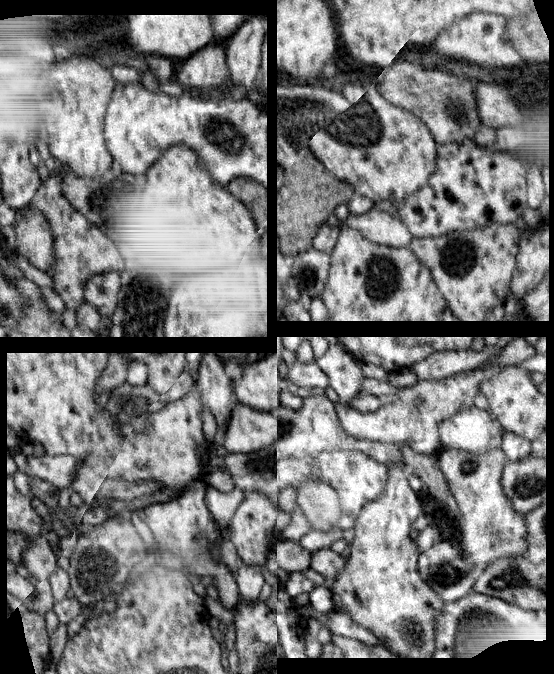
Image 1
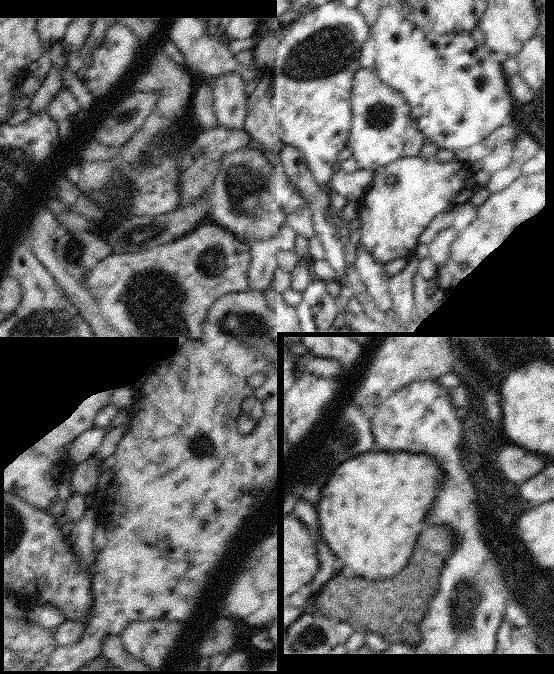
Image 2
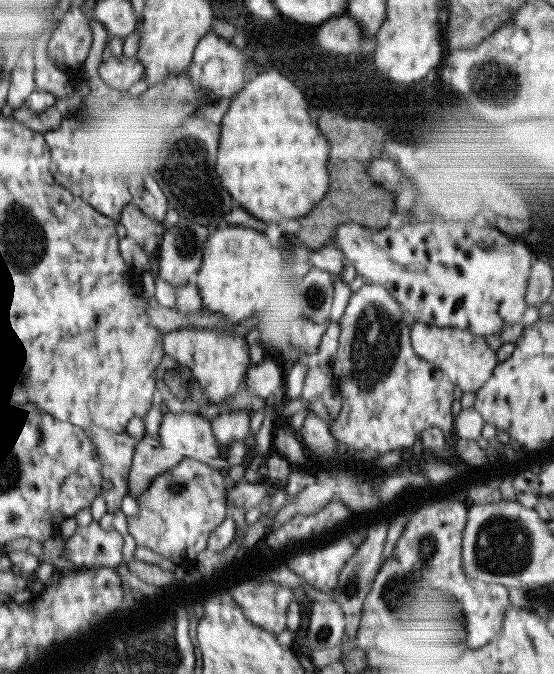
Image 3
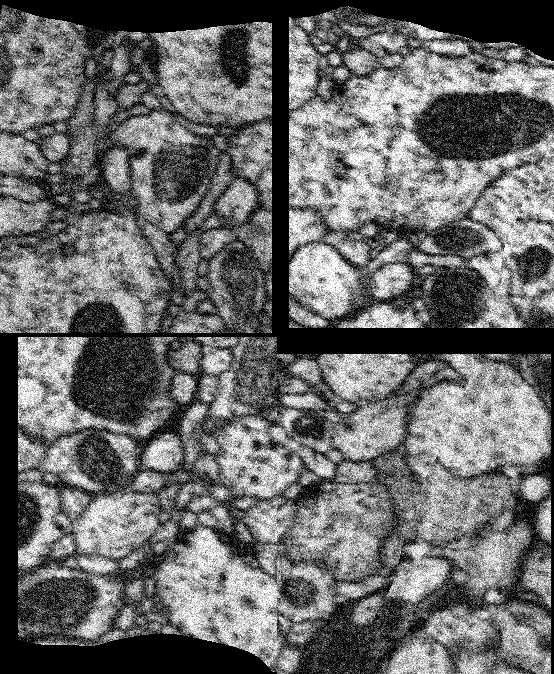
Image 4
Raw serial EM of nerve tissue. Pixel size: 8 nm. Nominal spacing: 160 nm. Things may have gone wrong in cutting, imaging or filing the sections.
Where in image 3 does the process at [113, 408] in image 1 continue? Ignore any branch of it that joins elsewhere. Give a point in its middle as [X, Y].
[182, 393]

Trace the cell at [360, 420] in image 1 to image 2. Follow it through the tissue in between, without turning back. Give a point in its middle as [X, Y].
[252, 198]

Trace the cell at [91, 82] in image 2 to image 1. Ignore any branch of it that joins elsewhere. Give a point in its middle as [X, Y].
[252, 525]

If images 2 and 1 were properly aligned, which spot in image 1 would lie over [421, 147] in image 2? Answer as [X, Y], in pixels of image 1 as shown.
[500, 241]

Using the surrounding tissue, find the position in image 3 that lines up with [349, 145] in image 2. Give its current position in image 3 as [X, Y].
[454, 397]

